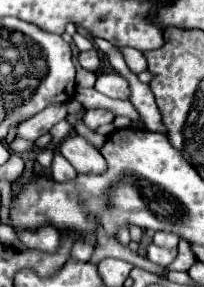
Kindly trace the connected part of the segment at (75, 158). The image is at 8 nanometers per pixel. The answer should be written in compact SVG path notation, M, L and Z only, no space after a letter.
M72 133L60 143L60 153L72 163L78 173L104 173L106 161L100 151L82 135Z

